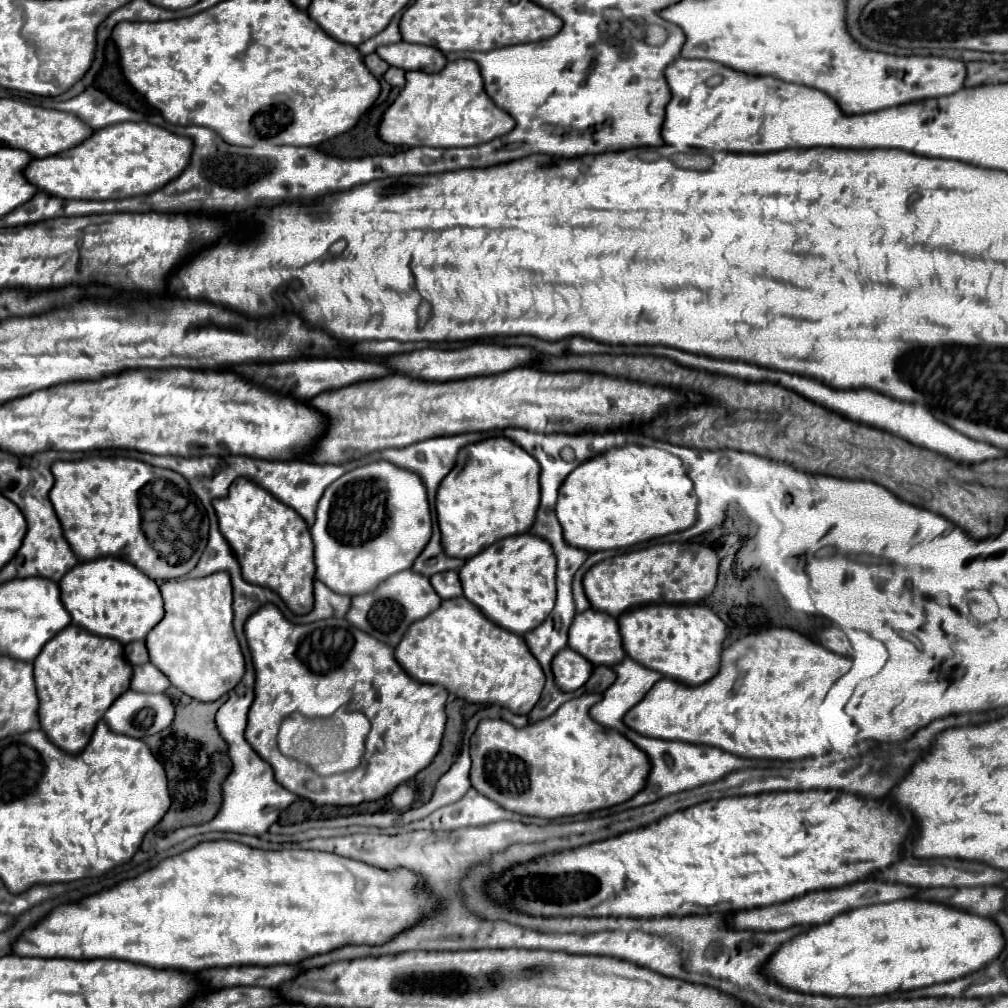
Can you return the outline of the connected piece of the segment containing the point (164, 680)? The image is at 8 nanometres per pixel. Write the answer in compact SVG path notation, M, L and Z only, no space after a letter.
M147 662L141 666L133 666L131 688L137 692L165 692L169 688L169 678L151 662Z

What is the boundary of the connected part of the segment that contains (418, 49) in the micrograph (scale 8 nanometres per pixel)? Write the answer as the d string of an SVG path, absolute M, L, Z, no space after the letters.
M397 42L379 46L377 54L383 56L391 66L403 68L403 70L421 70L421 72L441 72L447 64L447 58L443 52L431 46L423 44L411 44L411 42Z

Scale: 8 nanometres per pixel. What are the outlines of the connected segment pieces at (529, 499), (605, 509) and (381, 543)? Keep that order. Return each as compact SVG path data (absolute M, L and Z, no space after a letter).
M503 436L469 444L459 452L455 468L449 472L447 478L443 478L437 490L437 518L443 548L447 556L471 558L501 538L527 532L535 522L537 508L539 508L539 462L531 454L527 454L521 446Z
M629 444L607 450L605 454L583 462L583 466L575 468L571 476L567 476L559 490L557 518L563 526L563 538L571 546L587 552L599 552L635 546L639 542L691 528L697 520L697 502L699 500L693 490L693 482L689 480L683 462L677 456L659 448Z
M387 460L359 466L351 472L345 472L339 480L331 482L331 486L325 488L317 504L317 518L315 524L311 526L311 536L315 544L315 568L317 568L315 578L321 580L333 592L345 596L359 596L373 592L389 576L413 566L415 558L423 552L423 548L431 540L431 532L433 522L429 512L427 488L415 472L399 468Z

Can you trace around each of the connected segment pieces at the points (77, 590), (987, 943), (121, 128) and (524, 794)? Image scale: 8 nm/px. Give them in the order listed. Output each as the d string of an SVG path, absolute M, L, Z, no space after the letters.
M113 556L79 562L63 576L59 586L63 604L73 618L73 624L97 636L115 638L121 644L145 640L165 614L157 582L147 578L133 564Z
M909 898L849 910L825 924L813 926L809 932L785 942L765 964L765 974L785 988L803 994L869 998L963 978L985 968L1003 952L1003 948L1005 936L995 920L971 912L959 912L959 908L943 908L943 904L931 904L931 900Z
M123 122L113 124L111 128L101 128L99 132L93 132L91 138L81 142L79 146L55 154L51 158L35 158L27 170L25 176L31 184L39 186L39 190L59 196L59 198L79 198L79 200L115 200L115 198L131 198L131 196L143 196L159 190L163 184L169 184L175 176L187 168L189 158L193 152L193 140L185 136L177 136L165 128L159 128L149 122Z
M583 694L563 704L553 716L527 724L525 728L515 728L505 720L481 720L471 736L471 786L501 804L501 808L545 820L589 814L627 802L633 794L643 790L651 764L647 754L621 732L607 730L589 716L591 706L599 700L601 694Z

